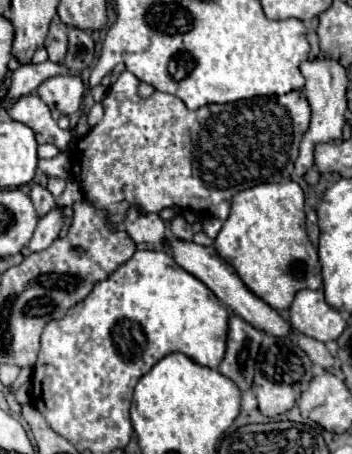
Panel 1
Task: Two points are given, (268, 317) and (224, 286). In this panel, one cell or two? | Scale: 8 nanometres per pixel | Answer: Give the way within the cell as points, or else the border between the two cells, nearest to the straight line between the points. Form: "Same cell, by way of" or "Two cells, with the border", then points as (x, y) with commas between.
Same cell, by way of (236, 295)

